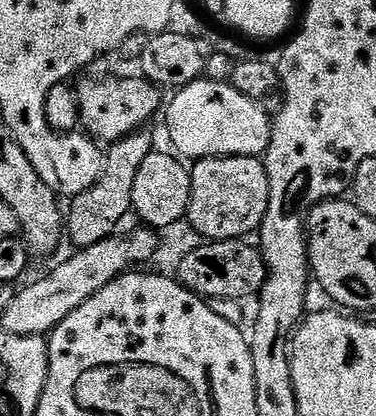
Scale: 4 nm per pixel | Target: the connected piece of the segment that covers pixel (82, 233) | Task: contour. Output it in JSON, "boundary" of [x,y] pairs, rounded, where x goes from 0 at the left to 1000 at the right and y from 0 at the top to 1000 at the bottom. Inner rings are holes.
{"boundary":[[[388,317],[340,322],[338,329],[319,332],[314,341],[298,344],[298,349],[287,353],[279,375],[279,401],[274,404],[274,413],[263,423],[263,433],[253,442],[242,442],[242,452],[231,452],[231,462],[221,462],[218,466],[202,466],[199,474],[191,476],[191,481],[181,488],[184,495],[178,495],[178,572],[181,579],[186,572],[186,577],[197,582],[197,594],[213,596],[221,591],[239,591],[242,587],[263,587],[274,577],[303,570],[303,565],[314,560],[311,541],[316,541],[332,522],[346,522],[354,500],[354,454],[359,452],[359,421],[370,416],[370,394],[380,394],[380,385],[391,385],[391,375],[410,368],[412,361],[412,351],[407,351],[404,327],[386,320]]]}

